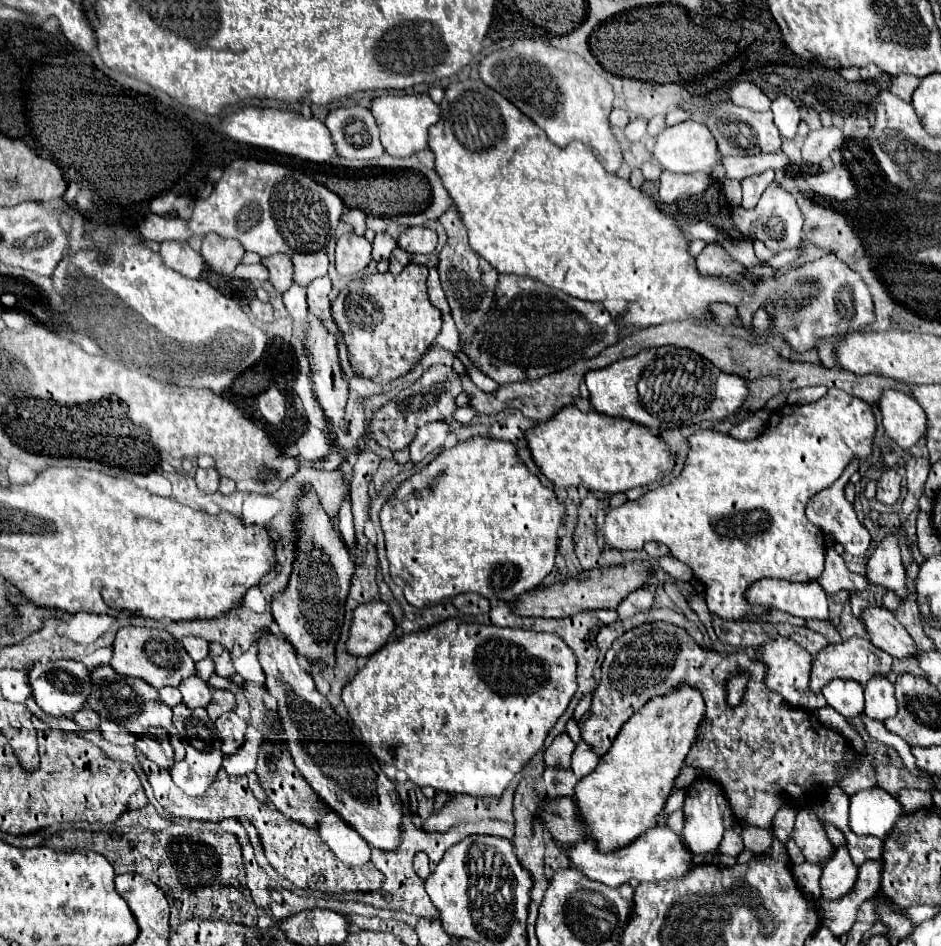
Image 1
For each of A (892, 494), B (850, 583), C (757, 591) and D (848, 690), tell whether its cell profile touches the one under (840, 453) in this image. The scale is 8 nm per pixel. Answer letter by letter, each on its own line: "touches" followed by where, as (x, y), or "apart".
A: apart
B: touches (823, 563)
C: touches (773, 578)
D: apart

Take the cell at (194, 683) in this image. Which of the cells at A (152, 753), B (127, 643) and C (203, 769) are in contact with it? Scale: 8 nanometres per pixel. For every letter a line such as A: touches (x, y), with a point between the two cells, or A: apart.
A: apart
B: touches (184, 679)
C: touches (193, 707)

